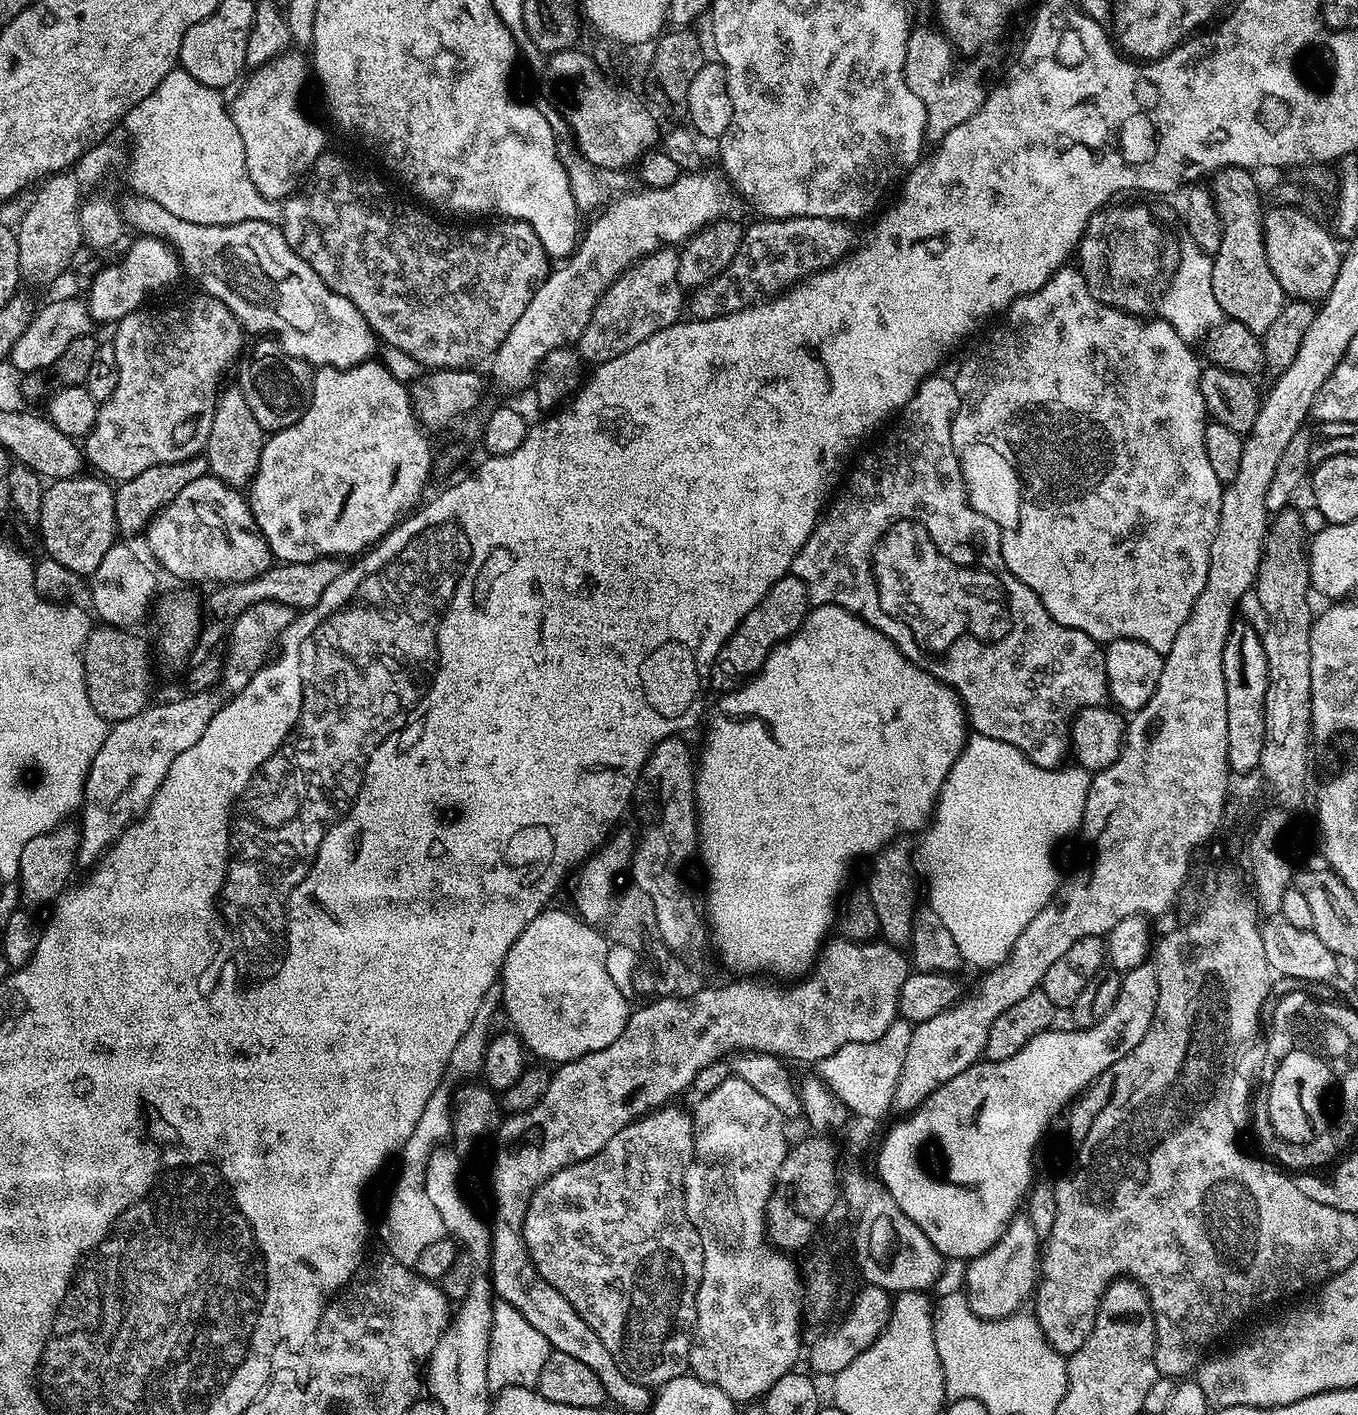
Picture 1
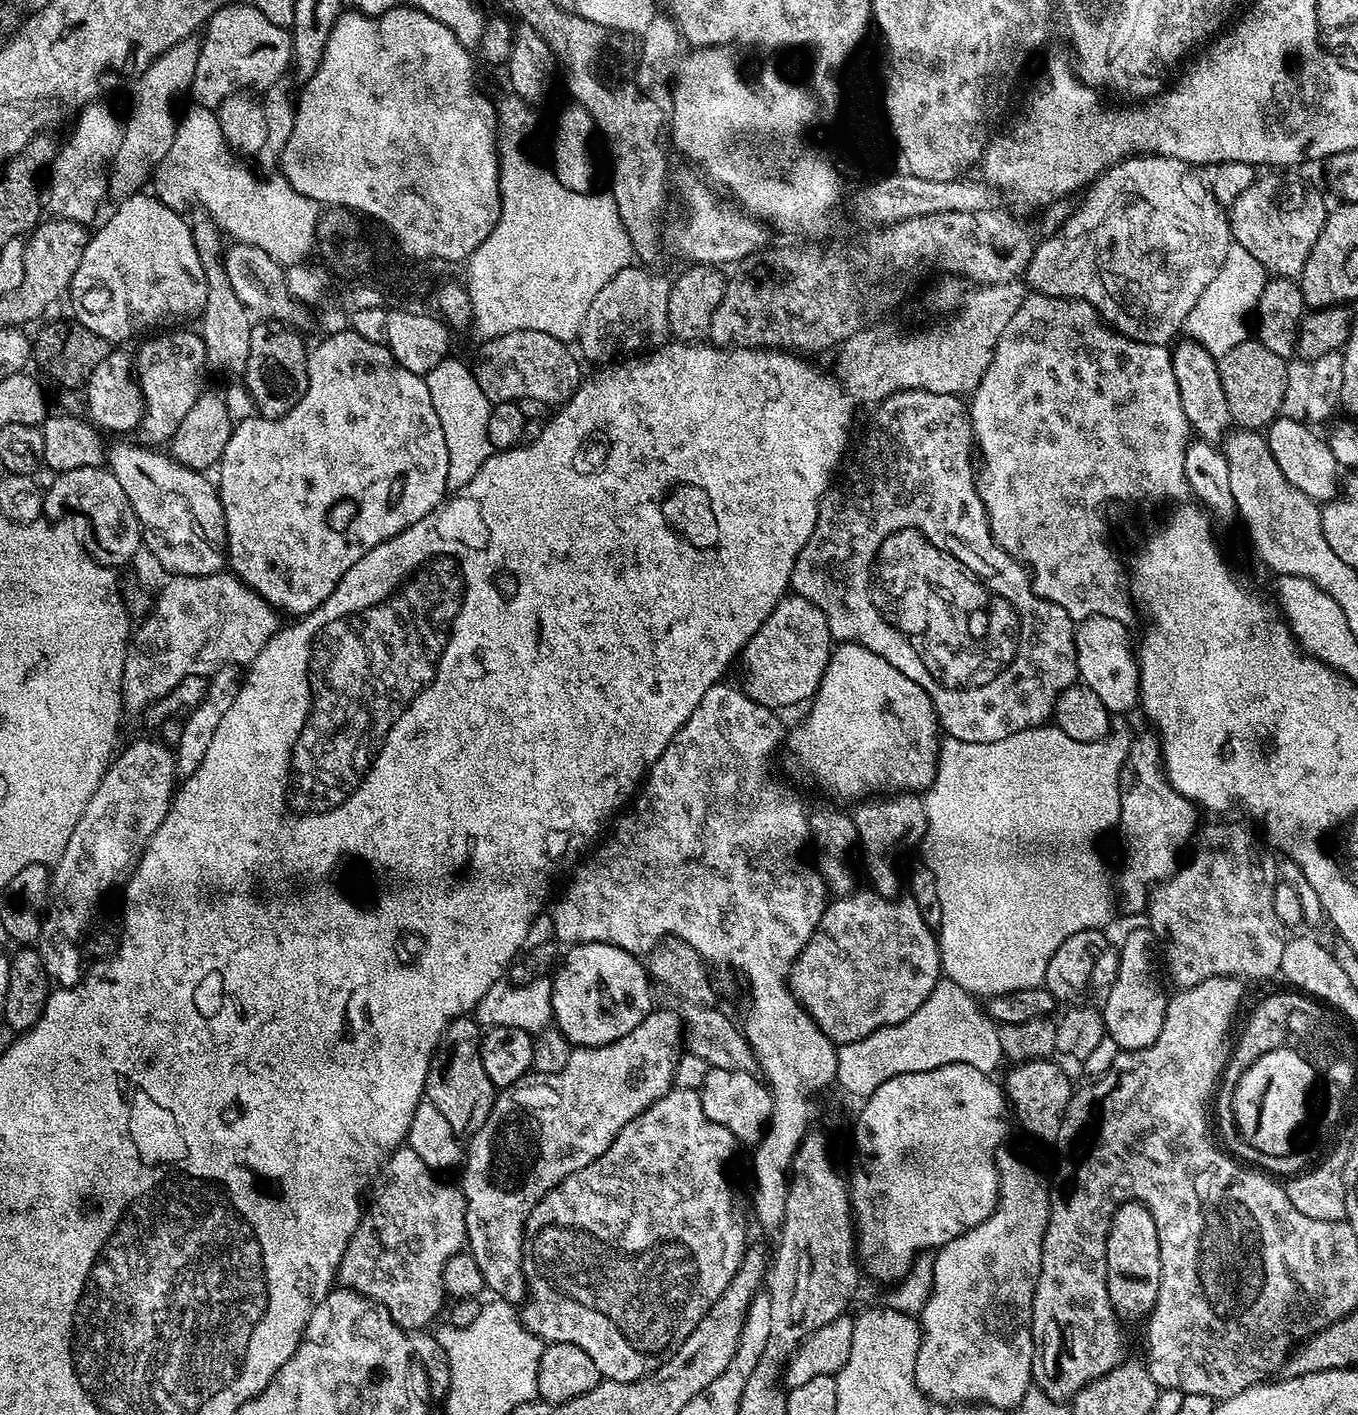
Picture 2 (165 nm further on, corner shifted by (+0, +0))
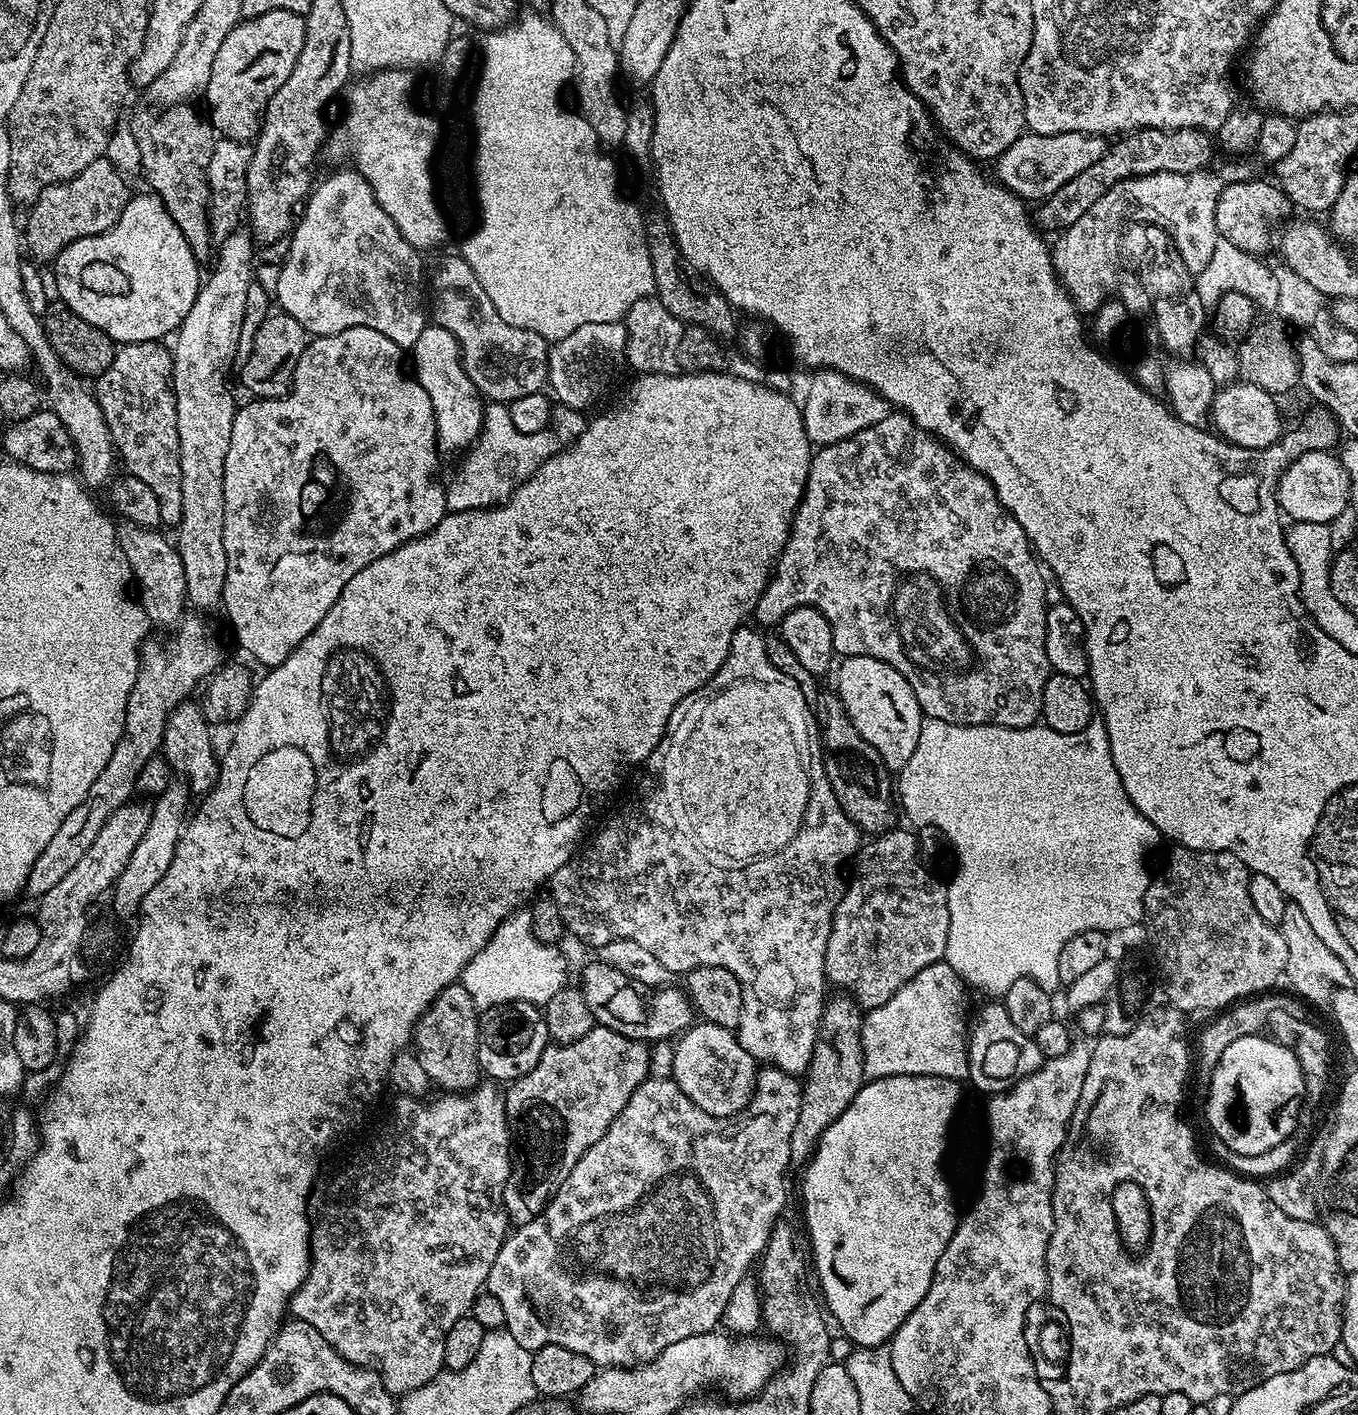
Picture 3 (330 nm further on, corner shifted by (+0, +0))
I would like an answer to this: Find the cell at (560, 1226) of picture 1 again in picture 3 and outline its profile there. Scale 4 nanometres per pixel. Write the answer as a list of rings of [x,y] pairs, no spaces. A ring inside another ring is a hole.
[[[771,1066],[761,1067],[757,1071],[756,1082],[758,1087],[753,1091],[748,1107],[732,1116],[711,1116],[699,1110],[690,1110],[686,1094],[682,1094],[673,1079],[643,1080],[638,1090],[630,1094],[630,1102],[622,1106],[622,1114],[618,1114],[618,1118],[610,1122],[606,1134],[602,1134],[602,1138],[598,1138],[598,1142],[594,1142],[594,1146],[590,1146],[590,1150],[578,1158],[574,1170],[570,1170],[544,1211],[530,1222],[519,1225],[505,1239],[494,1266],[490,1266],[487,1295],[502,1302],[502,1310],[506,1310],[506,1331],[518,1338],[518,1346],[529,1350],[547,1344],[566,1346],[566,1350],[574,1350],[574,1354],[590,1358],[590,1362],[600,1370],[634,1368],[658,1358],[666,1346],[682,1342],[682,1338],[690,1338],[694,1334],[711,1332],[721,1323],[726,1302],[730,1302],[730,1294],[734,1294],[734,1286],[749,1275],[748,1267],[752,1259],[754,1264],[763,1253],[772,1227],[781,1219],[780,1211],[788,1204],[788,1180],[784,1175],[792,1164],[790,1134],[794,1134],[794,1126],[798,1122],[802,1084],[797,1077]]]

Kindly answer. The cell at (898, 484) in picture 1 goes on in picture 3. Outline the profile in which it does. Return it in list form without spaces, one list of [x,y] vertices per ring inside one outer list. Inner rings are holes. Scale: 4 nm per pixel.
[[[896,410],[890,416],[883,418],[882,422],[877,422],[874,426],[868,426],[865,429],[859,430],[852,437],[848,437],[837,444],[821,447],[813,455],[812,465],[808,471],[808,481],[804,487],[804,497],[801,498],[796,516],[792,519],[792,529],[788,535],[786,546],[780,551],[780,556],[776,560],[772,574],[768,577],[768,584],[764,587],[762,594],[758,598],[754,620],[757,620],[757,622],[755,621],[757,625],[772,624],[772,626],[776,626],[779,625],[786,614],[790,614],[796,608],[817,608],[830,622],[833,653],[840,658],[869,656],[870,658],[878,658],[890,666],[894,666],[894,670],[898,670],[898,674],[902,674],[902,678],[906,678],[906,682],[910,682],[910,686],[920,703],[921,713],[927,719],[941,720],[947,724],[997,724],[1003,728],[1030,728],[1040,720],[1042,690],[1046,686],[1050,675],[1048,659],[1046,658],[1046,642],[1044,641],[1046,638],[1046,614],[1048,613],[1049,605],[1047,603],[1044,604],[1043,575],[1045,576],[1045,573],[1042,571],[1041,565],[1038,563],[1037,557],[1034,555],[1033,549],[1028,543],[1027,534],[1022,530],[1022,526],[1018,526],[1018,522],[1013,520],[1004,511],[1003,506],[1000,505],[999,498],[996,497],[995,490],[992,489],[991,482],[985,476],[981,475],[980,472],[974,471],[968,464],[961,462],[956,453],[941,443],[937,437],[930,435],[929,432],[923,432],[917,424],[913,423],[909,416],[904,415],[903,411]]]

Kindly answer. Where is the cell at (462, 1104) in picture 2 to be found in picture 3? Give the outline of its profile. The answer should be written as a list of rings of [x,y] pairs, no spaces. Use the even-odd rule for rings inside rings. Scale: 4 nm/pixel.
[[[463,983],[446,986],[446,990],[442,990],[422,1014],[414,1033],[414,1051],[418,1062],[422,1062],[429,1081],[440,1087],[437,1089],[445,1093],[471,1092],[481,1083],[482,1069],[476,1056],[479,1033],[480,1016]]]

